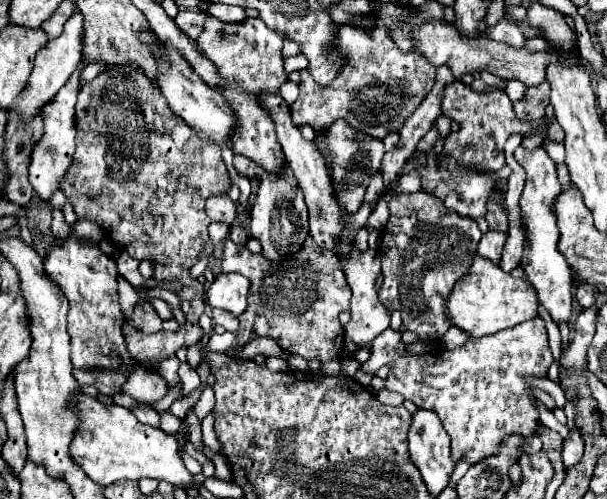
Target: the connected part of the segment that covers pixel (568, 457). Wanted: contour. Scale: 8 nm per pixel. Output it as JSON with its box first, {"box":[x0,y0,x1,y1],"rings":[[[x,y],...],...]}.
{"box":[561,429,583,469],"rings":[[[571,429],[569,437],[563,441],[563,451],[561,451],[561,457],[563,457],[563,465],[565,465],[565,469],[577,465],[577,463],[581,461],[581,455],[583,455],[581,435],[577,435],[577,431]]]}

